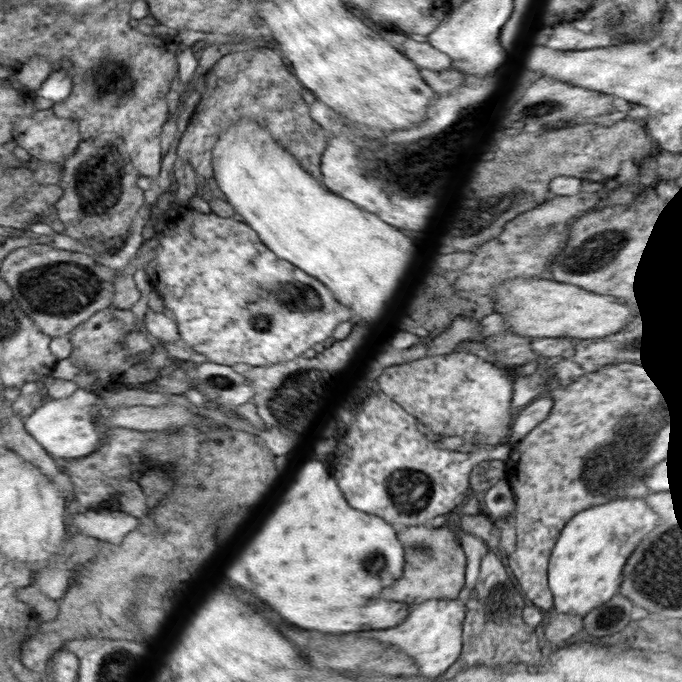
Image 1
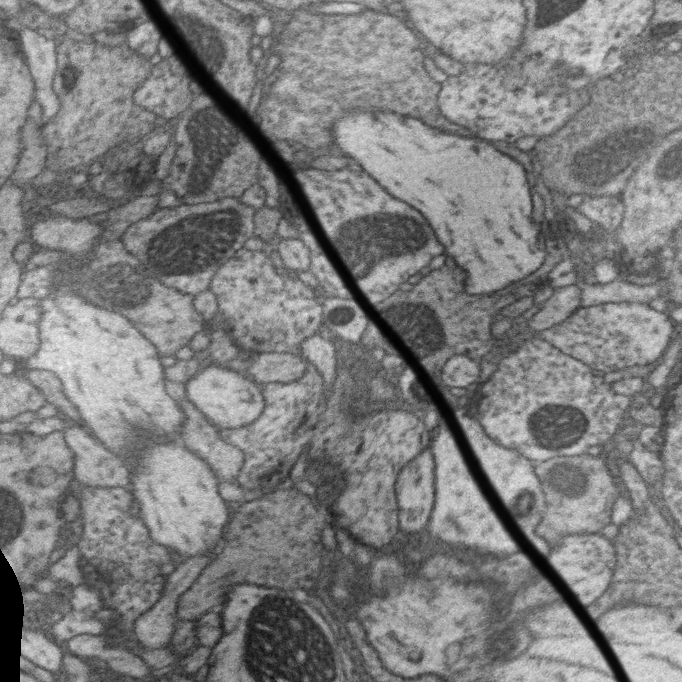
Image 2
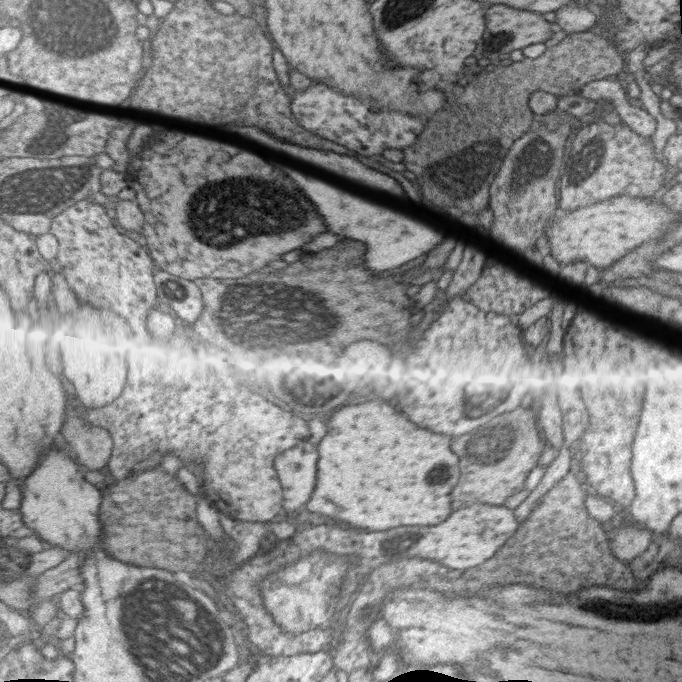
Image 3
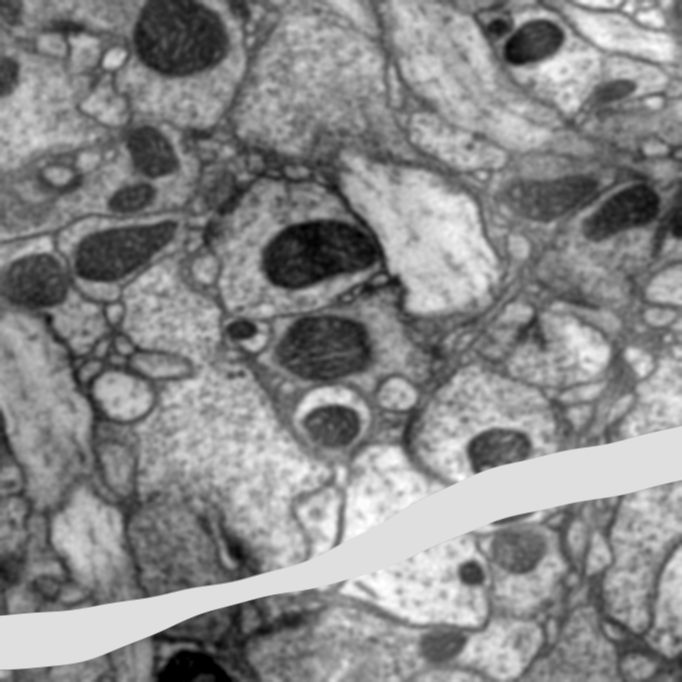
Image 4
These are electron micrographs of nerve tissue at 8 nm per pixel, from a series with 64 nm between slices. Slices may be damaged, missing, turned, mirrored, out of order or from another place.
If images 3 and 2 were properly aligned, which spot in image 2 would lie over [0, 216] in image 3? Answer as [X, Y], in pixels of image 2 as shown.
[151, 279]

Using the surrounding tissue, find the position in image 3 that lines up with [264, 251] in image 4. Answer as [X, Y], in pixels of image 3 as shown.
[183, 204]

